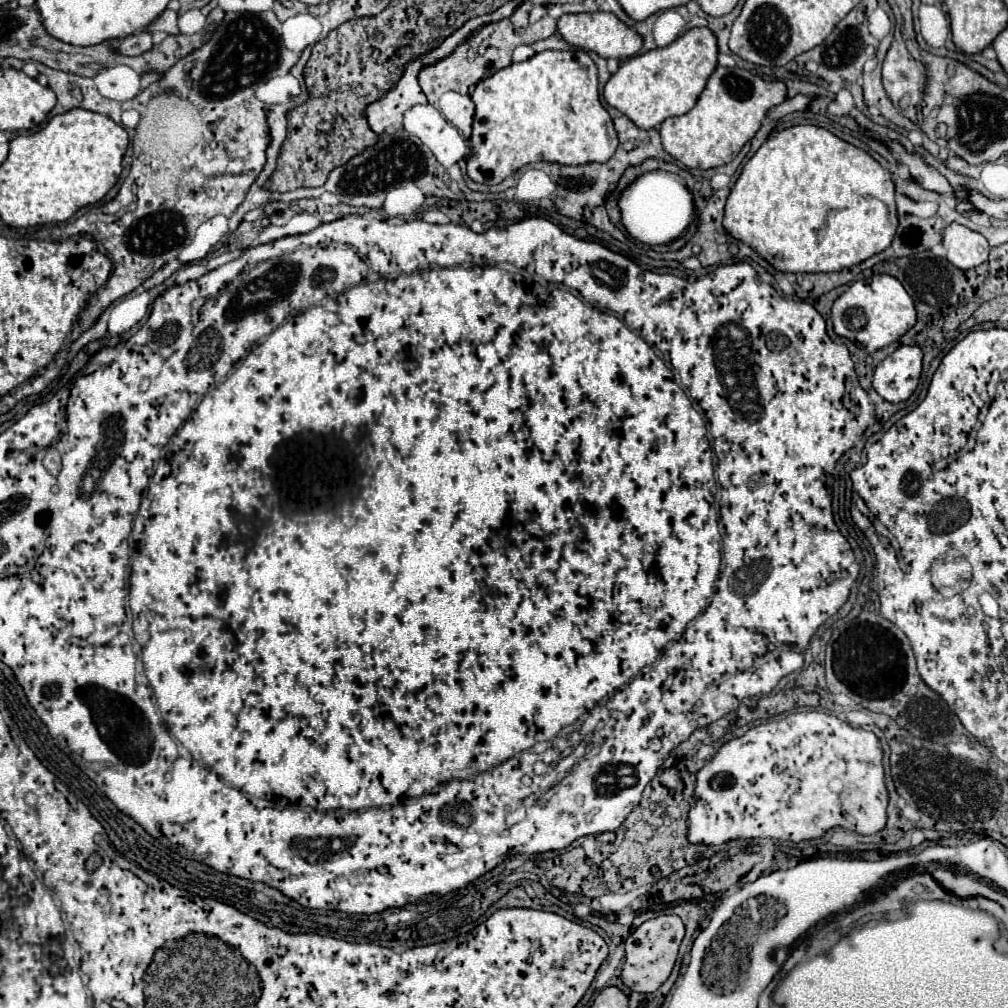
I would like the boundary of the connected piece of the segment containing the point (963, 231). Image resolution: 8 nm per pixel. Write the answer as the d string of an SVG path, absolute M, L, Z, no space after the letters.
M959 223L945 227L943 247L947 249L947 261L959 269L973 269L989 257L989 243L981 233L975 233Z

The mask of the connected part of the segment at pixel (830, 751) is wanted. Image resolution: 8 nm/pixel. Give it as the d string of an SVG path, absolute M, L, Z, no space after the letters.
M801 711L801 713L791 713L779 721L769 721L759 727L749 729L743 737L731 739L719 747L719 751L707 761L707 765L697 771L697 785L687 817L687 839L691 843L705 843L705 845L721 845L731 839L763 839L763 837L773 837L773 839L783 839L783 841L807 841L807 839L819 839L823 837L829 829L833 827L843 827L847 831L859 833L859 835L873 835L885 829L887 825L887 805L889 805L889 791L885 785L885 769L883 769L883 747L877 739L875 733L851 727L849 723L841 721L835 715L827 715L821 711Z

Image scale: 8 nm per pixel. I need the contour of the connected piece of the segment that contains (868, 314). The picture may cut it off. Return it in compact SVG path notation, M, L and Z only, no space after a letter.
M875 275L868 279L857 280L833 303L831 321L837 335L847 337L863 345L867 353L887 347L897 341L915 325L917 313L913 299L905 287L891 275Z

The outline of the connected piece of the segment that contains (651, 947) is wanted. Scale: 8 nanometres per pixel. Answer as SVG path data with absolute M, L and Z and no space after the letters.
M661 915L645 921L639 929L635 929L625 941L625 965L621 971L623 983L637 993L655 993L673 971L683 935L685 925L677 915Z

